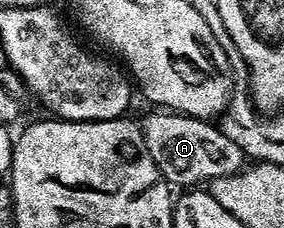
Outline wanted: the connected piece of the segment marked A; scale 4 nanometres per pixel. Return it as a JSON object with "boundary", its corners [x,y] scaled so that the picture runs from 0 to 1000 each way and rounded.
{"boundary":[[[588,482],[542,500],[556,504],[521,509],[514,539],[496,544],[500,596],[514,610],[521,671],[602,825],[697,829],[708,803],[736,811],[775,776],[838,768],[870,728],[873,689],[817,601],[792,592],[778,553]]]}

